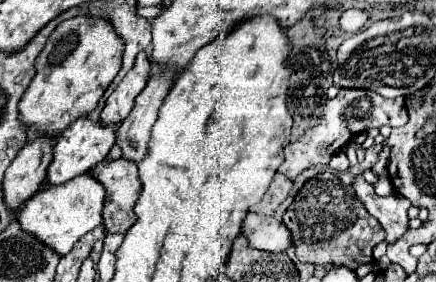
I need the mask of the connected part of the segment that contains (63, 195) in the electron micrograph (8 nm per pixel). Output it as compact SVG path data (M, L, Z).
M90 173L78 175L66 181L66 185L54 185L50 189L36 193L20 209L18 221L24 231L30 231L36 239L50 245L60 255L66 255L82 235L86 235L88 231L102 223L102 205L106 199L104 189L106 187L94 175Z

